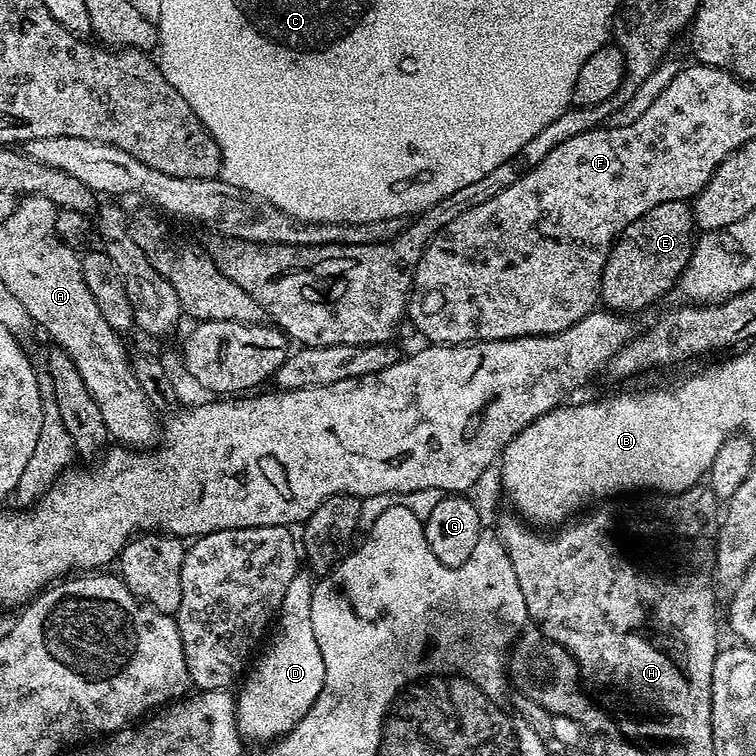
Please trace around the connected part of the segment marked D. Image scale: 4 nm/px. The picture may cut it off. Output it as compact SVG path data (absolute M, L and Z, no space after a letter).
M299 569L286 588L282 606L277 612L271 640L262 656L249 669L242 690L237 693L237 728L243 737L256 740L279 739L294 728L312 709L325 682L325 663L314 635L310 608L316 587L315 575Z

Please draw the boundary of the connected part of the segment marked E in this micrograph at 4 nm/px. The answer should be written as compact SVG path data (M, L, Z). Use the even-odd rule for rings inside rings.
M683 200L654 206L642 218L630 222L612 245L600 279L600 300L605 309L617 314L640 312L660 300L680 283L680 275L692 257L694 247L692 209Z

